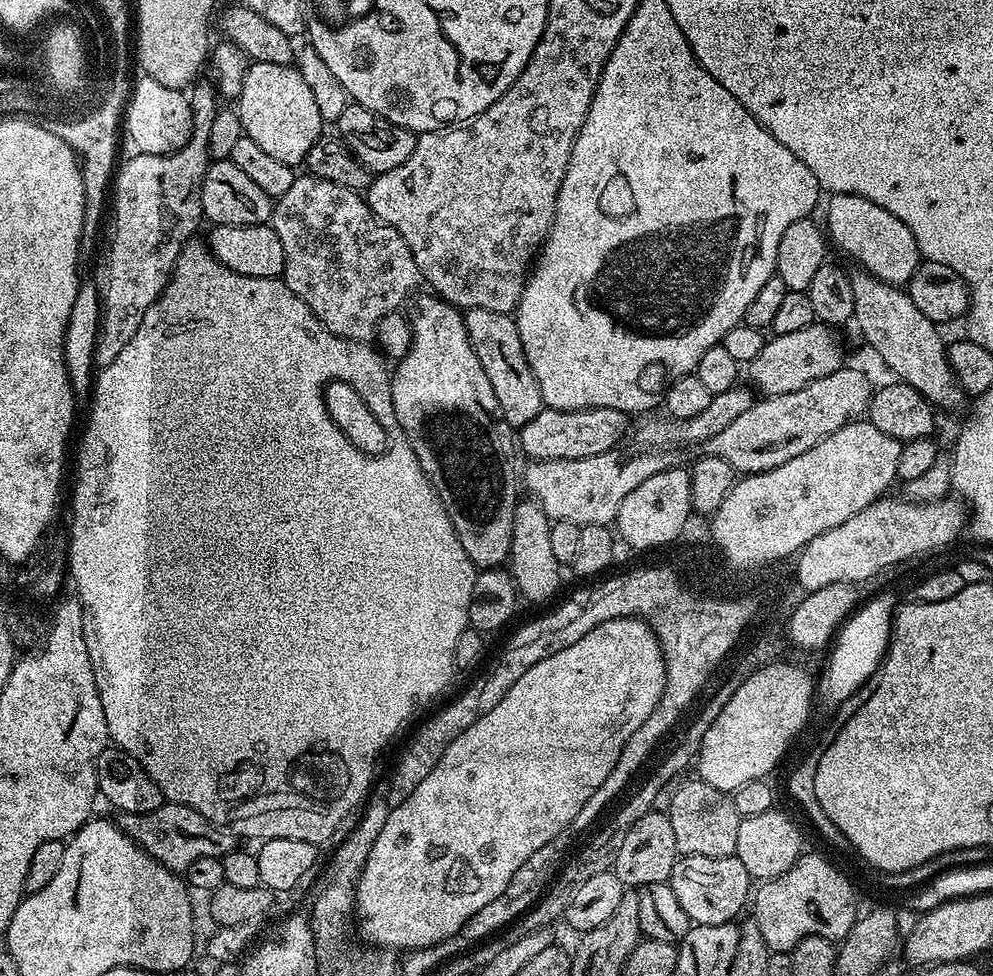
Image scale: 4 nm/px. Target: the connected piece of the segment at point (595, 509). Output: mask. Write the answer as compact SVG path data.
M613 450L606 454L594 454L594 458L566 458L565 460L533 460L522 472L522 484L528 487L527 495L542 506L549 520L571 524L607 524L616 519L618 510L626 498L646 478L669 472L685 463L680 450L644 450L628 452L624 457Z

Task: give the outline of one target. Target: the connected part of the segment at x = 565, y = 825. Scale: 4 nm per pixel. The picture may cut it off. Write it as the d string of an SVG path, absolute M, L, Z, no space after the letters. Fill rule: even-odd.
M613 616L605 624L594 626L594 630L587 632L572 646L566 646L564 650L530 666L526 674L510 686L498 706L494 710L479 713L473 725L465 728L446 746L437 765L419 782L417 788L401 805L390 810L390 816L383 823L355 886L354 916L357 921L360 919L360 932L369 940L367 943L380 950L409 950L443 945L451 936L459 937L463 927L478 910L506 892L518 868L532 854L537 853L560 832L569 831L578 810L598 790L598 782L603 780L606 766L611 765L614 750L620 749L620 732L628 732L628 724L636 724L636 716L644 716L644 708L655 708L652 704L652 692L663 692L663 688L664 650L660 646L660 639L656 637L647 620L635 616Z

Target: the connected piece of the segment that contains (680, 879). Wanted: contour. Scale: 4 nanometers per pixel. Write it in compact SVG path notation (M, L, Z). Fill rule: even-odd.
M736 855L722 858L680 856L674 862L667 884L674 890L674 898L678 898L682 910L686 910L689 921L693 925L706 926L733 923L737 919L735 916L743 910L744 903L747 900L749 903L754 888L752 877Z

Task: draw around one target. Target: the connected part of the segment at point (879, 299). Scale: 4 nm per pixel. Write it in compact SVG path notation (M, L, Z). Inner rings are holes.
M863 270L851 273L854 286L854 324L860 327L864 340L880 355L880 360L893 372L901 384L909 384L933 405L956 408L966 393L956 382L956 375L948 361L946 340L940 337L941 329L910 302L907 291L895 284L882 282Z

